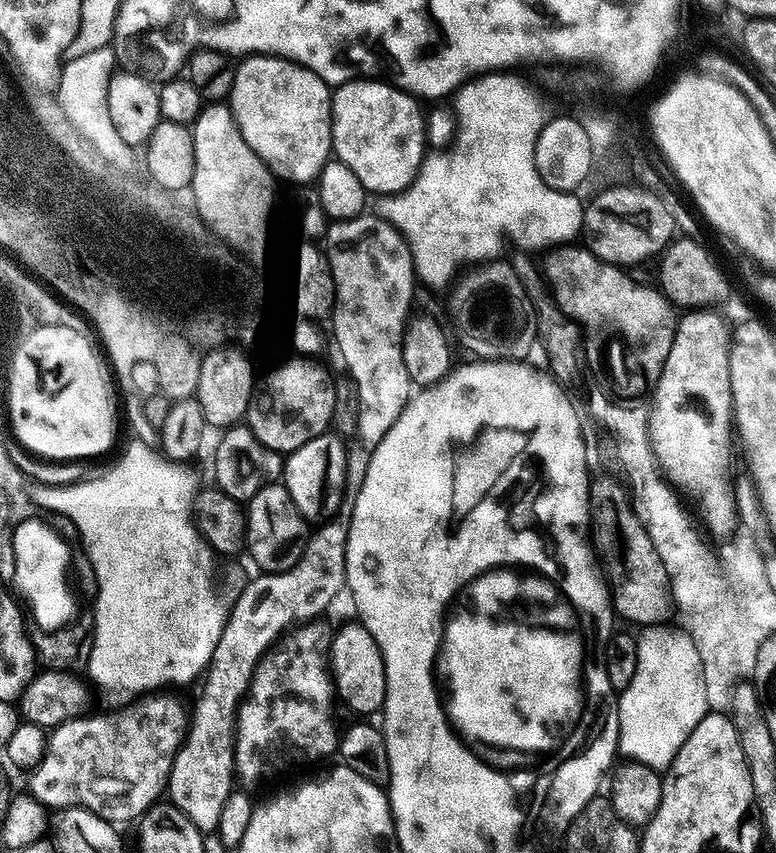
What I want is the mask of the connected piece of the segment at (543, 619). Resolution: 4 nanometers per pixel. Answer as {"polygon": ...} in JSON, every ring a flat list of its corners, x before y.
{"polygon":[[507,567,495,569,491,572,483,572,468,583,467,586,455,597,450,608,450,615,444,621,444,635,440,637,440,650,436,653,436,666,434,675,439,687,444,689,445,711,448,713,448,721,453,729,469,745,485,746,482,751,483,759,501,770,522,770,532,760,532,754,540,754,552,748,559,749,565,737,576,727,577,721,584,707,584,644,586,640,578,631,578,616,571,604,560,595,560,589,551,580,544,579,539,574,529,574,524,570,509,570]]}

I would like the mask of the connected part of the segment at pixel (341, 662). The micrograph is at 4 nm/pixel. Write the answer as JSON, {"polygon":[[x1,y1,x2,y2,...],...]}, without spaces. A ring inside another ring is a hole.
{"polygon":[[353,622,335,629,330,653,332,683,336,685,339,703,344,703,352,712,361,712,361,717,368,718,371,712,379,713,386,698,386,666,378,642,366,630,363,624]]}

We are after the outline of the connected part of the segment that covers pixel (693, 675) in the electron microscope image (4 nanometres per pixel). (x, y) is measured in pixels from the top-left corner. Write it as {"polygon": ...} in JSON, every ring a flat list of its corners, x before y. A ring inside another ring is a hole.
{"polygon":[[648,626,641,632,644,633,636,636,638,670,634,670,630,686,626,686,626,690,619,693,616,705,620,727,618,752,621,757,637,760,638,763,657,770,666,770,674,762,678,750,682,750,682,742,690,738,694,726,698,726,698,722,702,722,702,718,710,711,706,686,703,684,703,666,694,642,679,626]]}

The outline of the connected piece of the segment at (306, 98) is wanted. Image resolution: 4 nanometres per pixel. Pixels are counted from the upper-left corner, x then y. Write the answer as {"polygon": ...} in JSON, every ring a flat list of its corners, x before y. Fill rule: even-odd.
{"polygon":[[251,55,235,65,233,80,230,83,232,93,226,97,226,103,236,119,246,146,262,158,264,165,271,170,277,181,289,180,292,186,308,186,319,177,328,165,332,151,332,94,333,89,318,74,309,68,283,60,280,56]]}

